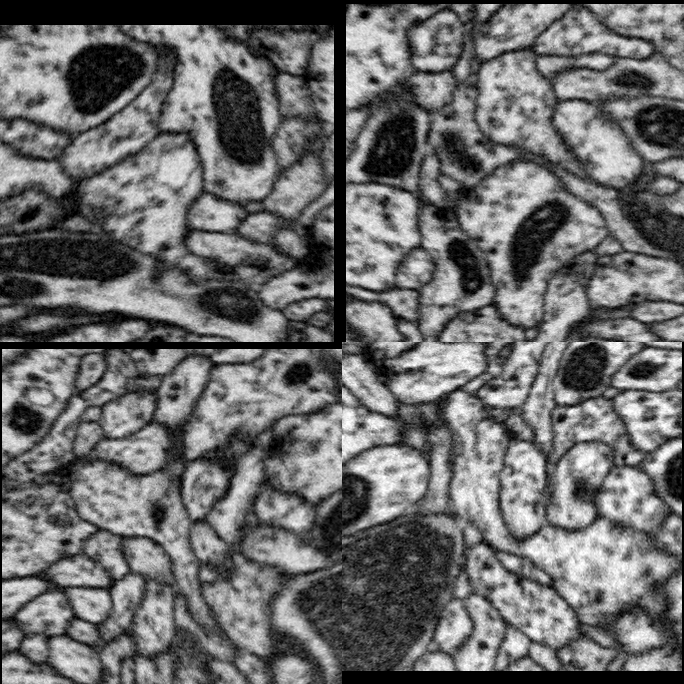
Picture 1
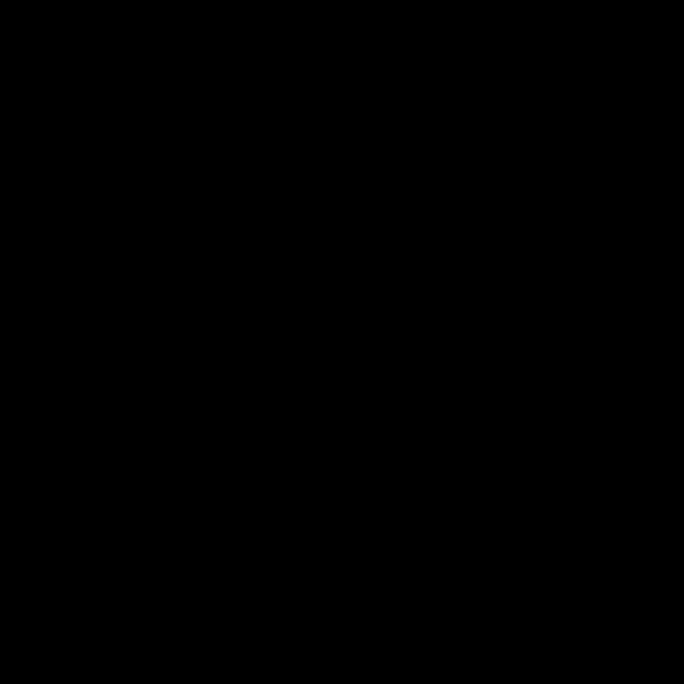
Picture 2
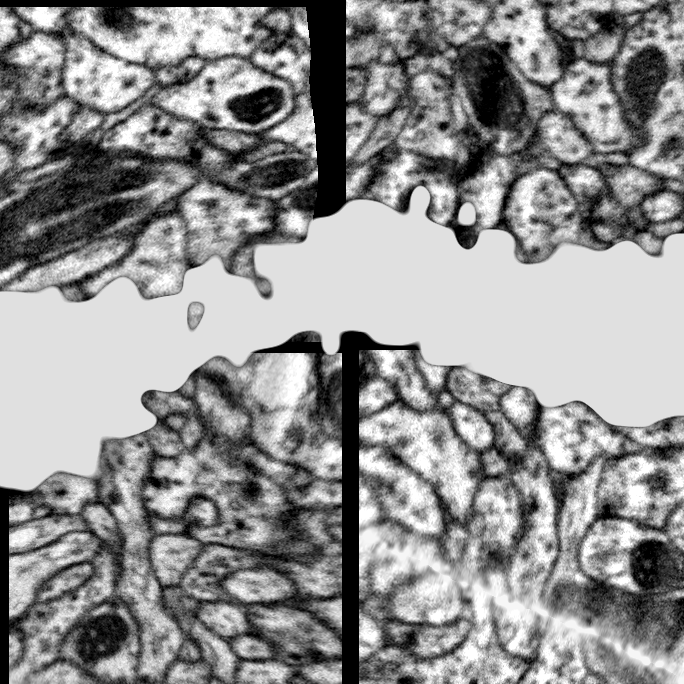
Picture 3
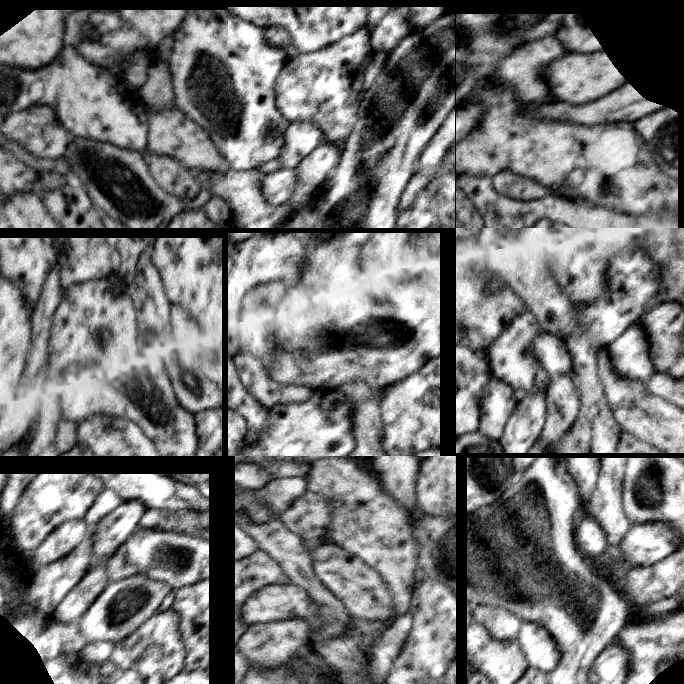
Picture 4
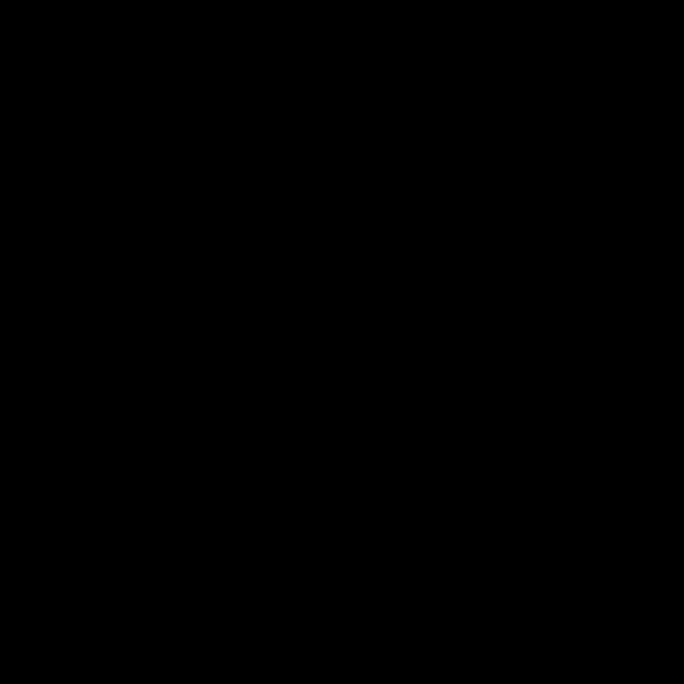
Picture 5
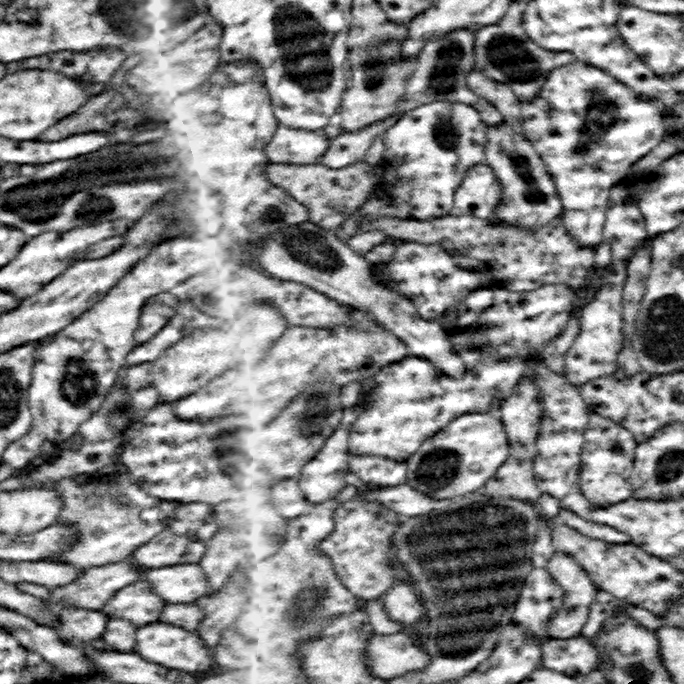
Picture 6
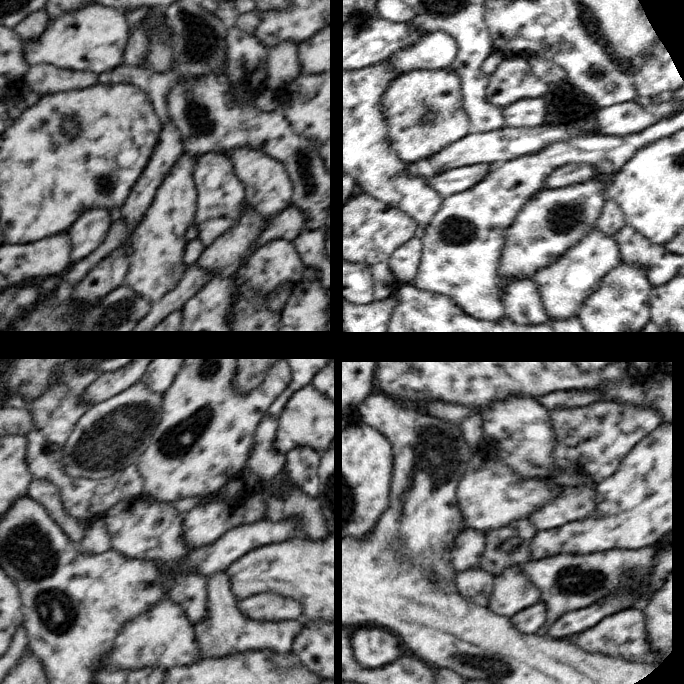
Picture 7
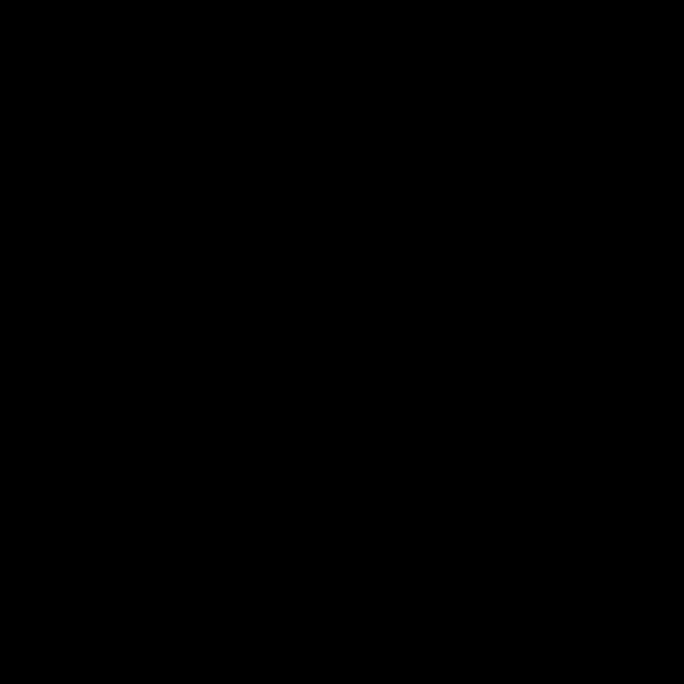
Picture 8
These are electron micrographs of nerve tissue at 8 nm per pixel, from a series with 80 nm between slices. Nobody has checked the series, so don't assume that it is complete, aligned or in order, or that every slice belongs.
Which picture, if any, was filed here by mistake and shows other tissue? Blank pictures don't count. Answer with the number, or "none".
none

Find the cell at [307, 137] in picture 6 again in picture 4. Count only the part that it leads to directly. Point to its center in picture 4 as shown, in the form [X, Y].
[302, 138]

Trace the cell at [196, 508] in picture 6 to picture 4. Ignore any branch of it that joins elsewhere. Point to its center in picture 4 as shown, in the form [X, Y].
[664, 325]

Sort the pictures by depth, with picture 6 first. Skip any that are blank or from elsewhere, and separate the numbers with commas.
6, 1, 4, 3, 7

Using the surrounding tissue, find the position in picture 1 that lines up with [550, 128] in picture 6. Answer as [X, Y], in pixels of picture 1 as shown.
[494, 225]

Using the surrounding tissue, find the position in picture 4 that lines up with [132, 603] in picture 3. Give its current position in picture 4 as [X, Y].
[640, 421]

